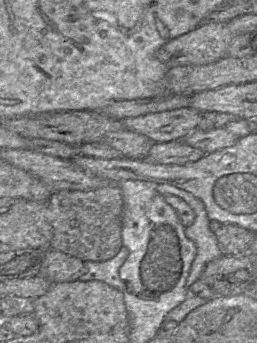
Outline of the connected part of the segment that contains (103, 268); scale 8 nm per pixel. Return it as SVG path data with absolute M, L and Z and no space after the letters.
M122 246L119 252L106 261L85 261L84 273L78 280L81 281L102 281L107 285L123 292L124 283L119 277L119 270L128 258L129 250Z

